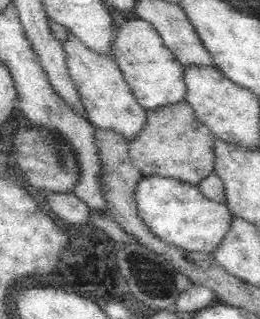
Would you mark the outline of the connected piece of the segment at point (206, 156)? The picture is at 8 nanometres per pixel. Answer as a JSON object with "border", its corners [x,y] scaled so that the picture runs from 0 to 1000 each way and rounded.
{"border":[[[696,313],[658,332],[565,345],[550,395],[496,433],[481,426],[481,445],[496,458],[496,495],[512,520],[550,552],[681,558],[688,571],[727,571],[758,583],[819,539],[827,514],[827,483],[812,458],[819,433],[827,433],[819,408],[758,370],[742,332]]]}

